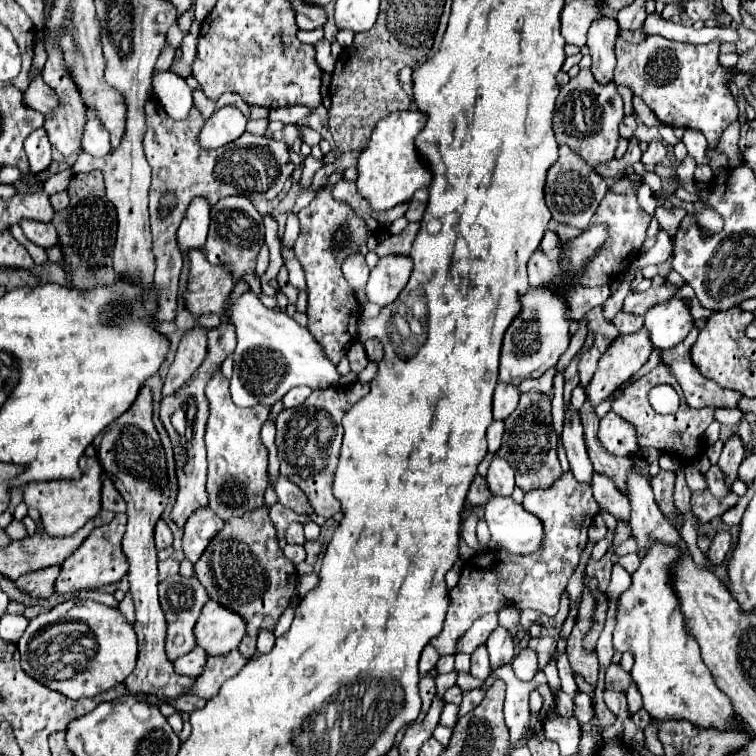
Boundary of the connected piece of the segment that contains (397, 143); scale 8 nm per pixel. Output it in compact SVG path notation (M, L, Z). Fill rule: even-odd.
M398 110L382 118L370 138L366 150L358 158L358 190L370 202L374 210L388 210L396 204L402 204L412 198L420 188L428 188L432 182L430 166L420 160L418 150L414 148L414 138L422 130L426 118L420 110Z

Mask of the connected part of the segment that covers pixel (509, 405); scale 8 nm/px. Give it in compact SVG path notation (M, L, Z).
M498 384L494 390L494 420L508 418L518 404L520 390L510 384Z

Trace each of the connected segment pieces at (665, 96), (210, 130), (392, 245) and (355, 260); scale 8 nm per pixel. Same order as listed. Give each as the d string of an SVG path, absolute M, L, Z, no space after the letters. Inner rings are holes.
M646 36L640 44L630 44L624 40L616 40L616 70L614 82L628 86L640 96L650 110L658 116L662 124L680 126L700 130L706 140L708 149L706 156L710 160L713 176L728 169L728 159L724 154L718 153L717 146L720 134L738 120L738 102L730 92L730 82L734 82L738 70L724 68L718 62L720 56L720 42L708 44L686 44L668 40L664 36Z
M224 106L212 114L198 134L198 142L204 148L220 148L244 134L246 118L236 106Z
M410 222L410 226L406 230L400 232L400 236L390 236L386 240L382 240L376 248L378 256L388 256L388 254L396 254L396 256L410 256L412 250L412 238L416 238L420 230L418 222Z
M354 254L354 256L348 256L342 264L342 272L344 272L344 278L348 280L348 284L360 292L364 290L366 286L366 280L368 280L368 274L370 274L370 268L364 260L362 254Z

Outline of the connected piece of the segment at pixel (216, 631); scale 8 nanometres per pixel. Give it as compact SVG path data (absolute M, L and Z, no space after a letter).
M208 602L194 626L196 642L210 656L238 648L244 636L244 620L218 602Z

